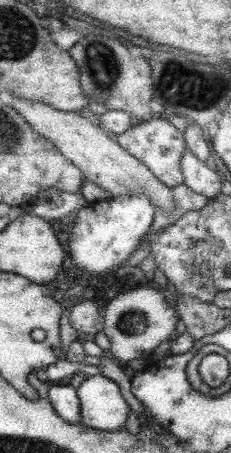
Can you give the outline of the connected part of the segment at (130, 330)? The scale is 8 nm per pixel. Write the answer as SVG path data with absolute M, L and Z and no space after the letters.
M152 283L115 295L103 310L103 333L110 341L109 352L123 362L145 363L152 358L154 349L165 343L175 329L181 329L181 315L175 304L166 292Z

